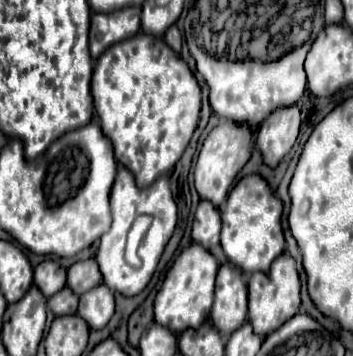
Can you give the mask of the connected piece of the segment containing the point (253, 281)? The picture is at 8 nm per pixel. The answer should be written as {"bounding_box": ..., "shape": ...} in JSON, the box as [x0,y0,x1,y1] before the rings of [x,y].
{"bounding_box":[249,254,301,336],"shape":[[[289,254],[279,256],[269,274],[251,274],[249,278],[249,322],[259,336],[269,336],[289,318],[293,318],[301,306],[301,282],[295,268],[295,260]]]}

